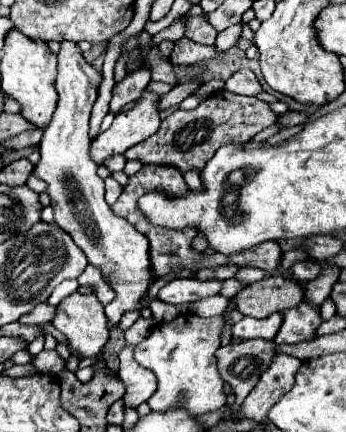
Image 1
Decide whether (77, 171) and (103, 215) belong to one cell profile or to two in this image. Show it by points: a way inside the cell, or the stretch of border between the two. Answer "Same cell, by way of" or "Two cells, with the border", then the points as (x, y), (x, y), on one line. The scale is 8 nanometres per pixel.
Same cell, by way of (87, 194)

